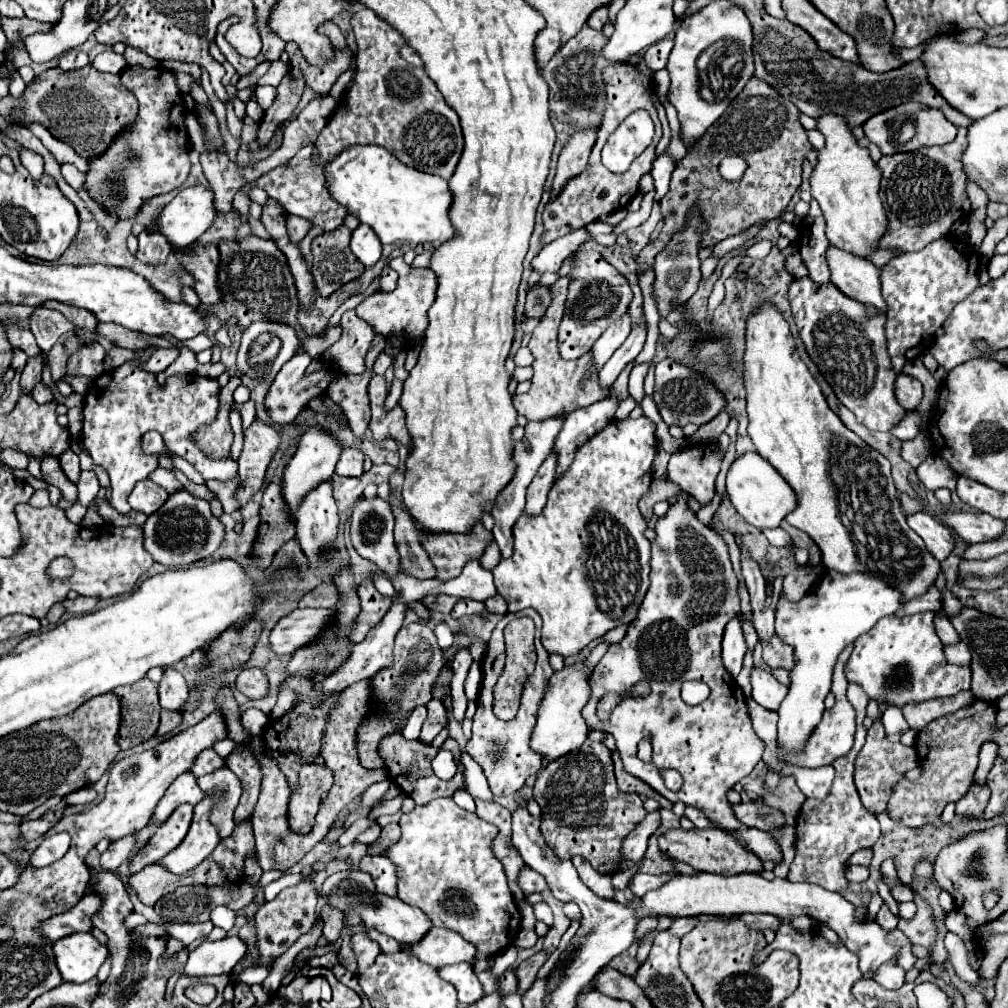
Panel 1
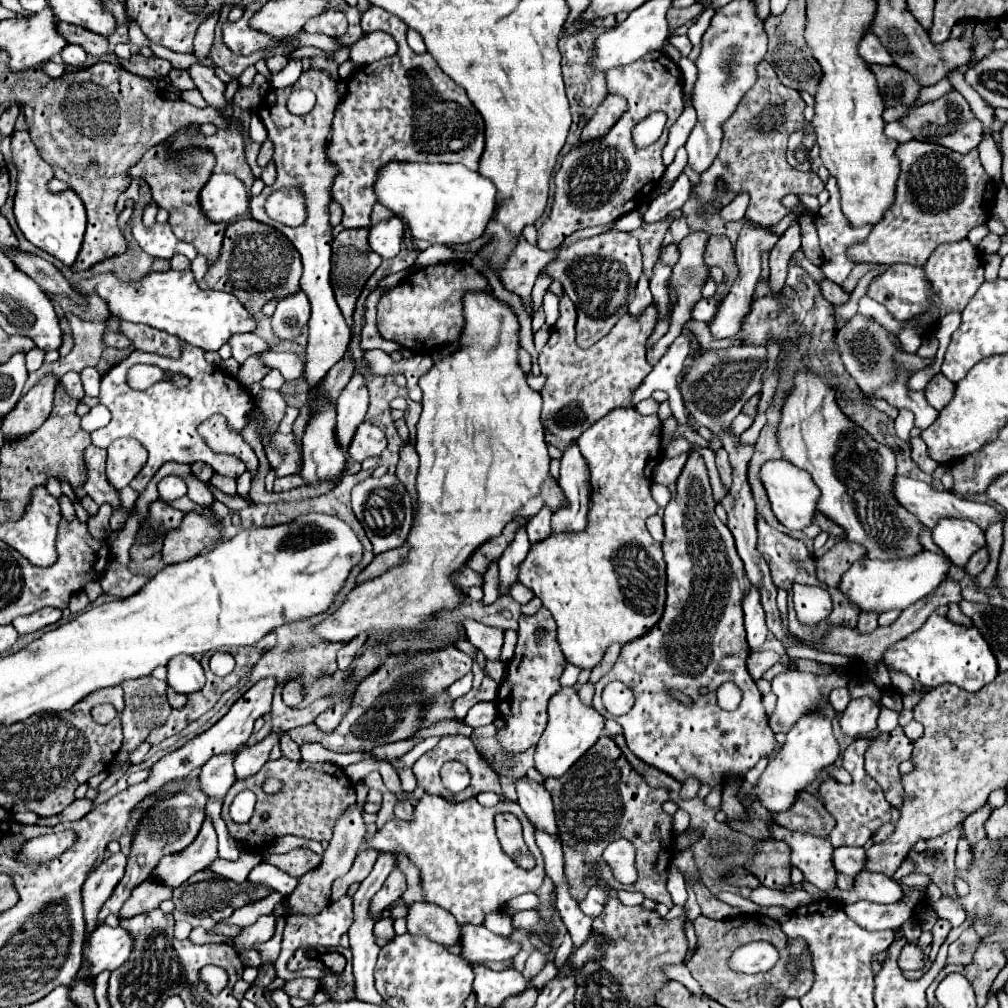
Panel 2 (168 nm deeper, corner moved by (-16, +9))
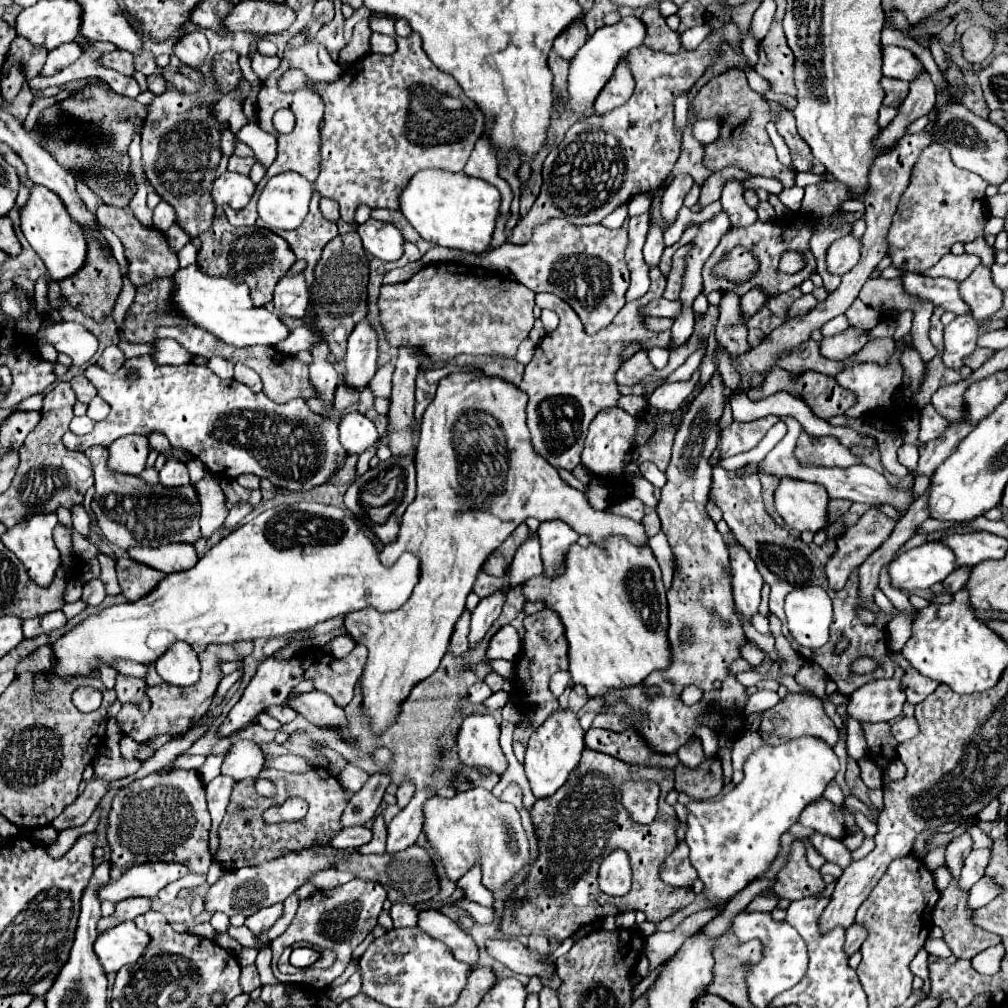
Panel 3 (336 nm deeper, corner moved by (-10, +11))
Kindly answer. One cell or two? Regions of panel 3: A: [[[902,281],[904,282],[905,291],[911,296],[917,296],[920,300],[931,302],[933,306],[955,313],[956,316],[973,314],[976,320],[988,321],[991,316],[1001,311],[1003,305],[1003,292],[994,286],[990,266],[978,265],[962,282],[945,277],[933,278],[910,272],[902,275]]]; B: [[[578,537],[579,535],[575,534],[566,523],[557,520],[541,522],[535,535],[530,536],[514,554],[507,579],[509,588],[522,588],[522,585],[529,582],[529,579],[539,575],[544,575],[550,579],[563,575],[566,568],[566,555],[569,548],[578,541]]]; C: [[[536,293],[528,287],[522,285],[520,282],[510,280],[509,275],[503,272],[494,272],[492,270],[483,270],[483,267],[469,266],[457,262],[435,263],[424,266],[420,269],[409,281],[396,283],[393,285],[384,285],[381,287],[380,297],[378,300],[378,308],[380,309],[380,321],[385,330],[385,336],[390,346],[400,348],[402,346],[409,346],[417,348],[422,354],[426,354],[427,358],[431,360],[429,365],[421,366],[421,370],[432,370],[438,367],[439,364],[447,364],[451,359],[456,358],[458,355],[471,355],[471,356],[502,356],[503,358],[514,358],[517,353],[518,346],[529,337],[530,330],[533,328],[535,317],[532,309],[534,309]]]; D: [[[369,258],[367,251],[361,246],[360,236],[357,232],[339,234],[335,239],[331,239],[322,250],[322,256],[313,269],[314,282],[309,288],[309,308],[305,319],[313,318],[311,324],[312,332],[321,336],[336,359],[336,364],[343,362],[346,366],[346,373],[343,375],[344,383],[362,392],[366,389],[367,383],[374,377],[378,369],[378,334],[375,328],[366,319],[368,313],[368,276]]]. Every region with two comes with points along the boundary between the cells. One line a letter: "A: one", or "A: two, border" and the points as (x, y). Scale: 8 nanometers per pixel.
A: two, border (960, 282), (959, 290), (961, 297), (969, 305), (972, 313)
B: two, border (536, 533), (540, 545), (543, 574)
C: one
D: two, border (365, 318), (362, 318), (350, 331), (346, 339), (346, 352), (343, 361)

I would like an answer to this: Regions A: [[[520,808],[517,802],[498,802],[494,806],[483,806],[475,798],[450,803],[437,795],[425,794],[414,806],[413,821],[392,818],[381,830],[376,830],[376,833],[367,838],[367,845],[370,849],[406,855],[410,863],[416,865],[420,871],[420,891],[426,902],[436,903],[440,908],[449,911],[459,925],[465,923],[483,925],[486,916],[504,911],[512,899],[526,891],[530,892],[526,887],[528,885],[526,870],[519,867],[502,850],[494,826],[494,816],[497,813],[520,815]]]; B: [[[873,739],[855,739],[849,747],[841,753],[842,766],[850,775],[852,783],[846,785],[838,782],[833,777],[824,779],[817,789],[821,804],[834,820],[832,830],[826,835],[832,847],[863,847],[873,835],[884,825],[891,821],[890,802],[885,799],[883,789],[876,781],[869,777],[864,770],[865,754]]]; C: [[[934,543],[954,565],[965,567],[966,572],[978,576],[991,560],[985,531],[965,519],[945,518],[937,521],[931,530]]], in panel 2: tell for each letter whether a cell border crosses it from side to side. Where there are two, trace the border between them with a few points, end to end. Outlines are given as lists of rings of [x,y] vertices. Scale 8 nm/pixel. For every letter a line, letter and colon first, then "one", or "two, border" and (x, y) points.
A: one
B: one
C: two, border (985, 544), (980, 546), (969, 557), (965, 566)

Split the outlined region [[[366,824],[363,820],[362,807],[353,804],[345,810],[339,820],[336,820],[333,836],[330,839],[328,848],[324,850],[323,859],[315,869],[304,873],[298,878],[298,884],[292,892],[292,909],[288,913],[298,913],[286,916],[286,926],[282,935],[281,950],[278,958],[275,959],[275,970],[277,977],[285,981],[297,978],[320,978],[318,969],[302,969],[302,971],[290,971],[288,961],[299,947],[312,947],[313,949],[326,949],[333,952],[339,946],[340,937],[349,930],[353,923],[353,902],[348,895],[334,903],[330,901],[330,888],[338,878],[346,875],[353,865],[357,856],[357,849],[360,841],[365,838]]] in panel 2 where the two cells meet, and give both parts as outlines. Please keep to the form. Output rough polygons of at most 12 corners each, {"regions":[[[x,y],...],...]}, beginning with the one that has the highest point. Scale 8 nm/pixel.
{"regions":[[[353,804],[321,863],[298,878],[288,913],[314,918],[350,871],[366,824]],[[348,895],[316,917],[286,916],[277,977],[320,978],[318,969],[290,971],[299,947],[333,952],[353,923]]]}

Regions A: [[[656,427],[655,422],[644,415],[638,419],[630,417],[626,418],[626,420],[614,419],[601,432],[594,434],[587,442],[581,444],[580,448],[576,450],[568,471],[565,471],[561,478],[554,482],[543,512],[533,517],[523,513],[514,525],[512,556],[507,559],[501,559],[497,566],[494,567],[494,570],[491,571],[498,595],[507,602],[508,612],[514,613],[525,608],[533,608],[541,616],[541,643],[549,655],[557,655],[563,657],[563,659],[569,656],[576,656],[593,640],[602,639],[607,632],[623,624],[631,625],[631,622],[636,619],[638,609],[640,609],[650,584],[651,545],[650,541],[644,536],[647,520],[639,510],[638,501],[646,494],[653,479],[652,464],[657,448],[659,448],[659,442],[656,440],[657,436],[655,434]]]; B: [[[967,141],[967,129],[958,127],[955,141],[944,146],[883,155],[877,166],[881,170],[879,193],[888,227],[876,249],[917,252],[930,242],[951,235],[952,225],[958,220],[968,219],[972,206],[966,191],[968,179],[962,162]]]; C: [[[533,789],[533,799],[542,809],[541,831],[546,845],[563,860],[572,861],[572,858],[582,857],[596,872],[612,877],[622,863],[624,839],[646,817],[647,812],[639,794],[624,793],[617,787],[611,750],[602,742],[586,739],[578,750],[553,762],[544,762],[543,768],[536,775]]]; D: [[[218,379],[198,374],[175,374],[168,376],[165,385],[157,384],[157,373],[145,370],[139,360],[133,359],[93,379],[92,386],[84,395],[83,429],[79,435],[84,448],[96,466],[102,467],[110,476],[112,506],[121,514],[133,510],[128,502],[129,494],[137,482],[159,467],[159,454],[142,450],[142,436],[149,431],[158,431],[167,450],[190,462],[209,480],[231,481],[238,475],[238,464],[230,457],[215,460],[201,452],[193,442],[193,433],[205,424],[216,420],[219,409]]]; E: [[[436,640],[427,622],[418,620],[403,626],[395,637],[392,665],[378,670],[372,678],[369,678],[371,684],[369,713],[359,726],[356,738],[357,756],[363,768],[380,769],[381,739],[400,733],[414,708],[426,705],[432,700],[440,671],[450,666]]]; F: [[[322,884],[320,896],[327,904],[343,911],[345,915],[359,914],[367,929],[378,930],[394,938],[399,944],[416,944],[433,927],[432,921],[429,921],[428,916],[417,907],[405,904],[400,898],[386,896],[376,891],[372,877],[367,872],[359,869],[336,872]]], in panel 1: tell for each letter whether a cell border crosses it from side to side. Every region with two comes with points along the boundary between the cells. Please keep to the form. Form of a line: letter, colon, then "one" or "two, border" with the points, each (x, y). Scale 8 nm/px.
A: one
B: one
C: one
D: one
E: one
F: one

